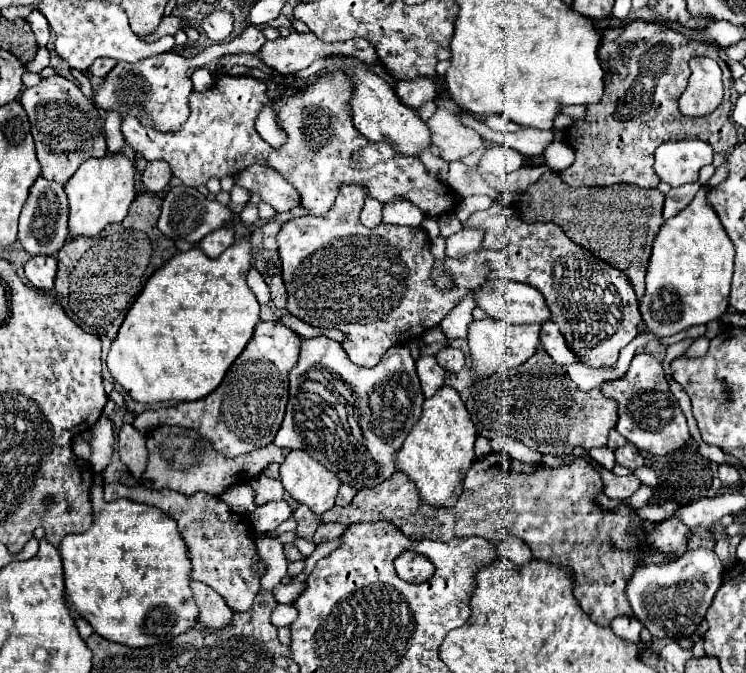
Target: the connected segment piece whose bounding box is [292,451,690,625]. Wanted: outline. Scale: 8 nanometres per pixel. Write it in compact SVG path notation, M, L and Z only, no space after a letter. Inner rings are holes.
M494 451L494 453L488 453L486 457L480 457L480 459L476 459L476 461L472 463L472 467L468 469L468 475L466 475L466 479L464 479L464 493L462 493L462 497L458 499L456 507L450 507L450 509L436 509L436 507L430 507L430 505L422 503L422 499L420 499L420 495L418 495L418 491L416 491L416 487L414 487L414 483L408 481L408 477L406 477L404 473L394 473L390 479L386 479L386 481L380 483L378 487L358 491L358 493L354 495L352 503L346 505L346 507L338 507L338 505L336 505L336 507L332 507L330 511L326 511L322 517L318 517L318 515L314 515L306 505L298 505L298 509L292 513L292 517L294 517L294 521L298 523L298 527L296 527L296 531L294 531L296 537L301 537L307 541L313 541L314 531L316 531L322 523L352 525L352 523L358 523L358 521L380 521L380 519L392 521L394 525L398 525L398 529L400 529L410 541L422 541L422 539L448 541L448 539L452 539L452 537L478 535L478 537L484 537L484 539L488 539L488 541L492 541L492 543L498 543L498 541L502 541L502 539L506 539L506 537L510 537L510 535L518 535L522 541L526 541L526 543L530 545L534 559L544 559L544 561L548 561L548 563L560 563L560 565L564 565L564 567L570 567L570 569L576 573L576 577L578 577L578 579L576 579L576 595L578 595L578 599L580 599L582 609L594 619L594 623L598 623L598 625L610 625L610 621L616 619L618 615L634 615L634 611L632 611L632 607L630 607L630 601L626 599L626 583L630 581L630 575L634 575L636 567L640 565L640 555L642 555L642 553L648 553L648 551L654 551L654 553L660 553L660 555L666 555L666 557L672 557L672 555L678 555L678 557L680 557L682 553L688 551L690 527L688 527L686 523L682 523L682 521L680 521L678 517L674 517L674 515L668 517L668 519L664 519L664 521L656 521L656 523L654 523L654 521L648 521L648 519L640 519L640 517L638 517L638 509L632 507L632 505L628 505L628 503L620 503L616 509L604 509L604 507L598 505L598 501L596 501L596 495L598 495L598 493L602 493L602 477L600 477L600 473L598 473L584 457L572 457L566 465L548 467L548 465L544 465L544 463L536 463L536 465L522 463L522 461L512 459L508 453Z

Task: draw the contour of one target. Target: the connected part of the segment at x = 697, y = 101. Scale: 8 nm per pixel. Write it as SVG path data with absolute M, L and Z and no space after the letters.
M694 57L690 61L690 71L692 71L692 75L688 79L688 87L678 101L679 110L683 115L692 115L692 117L706 115L706 113L714 111L722 101L722 71L720 71L718 63L708 57Z

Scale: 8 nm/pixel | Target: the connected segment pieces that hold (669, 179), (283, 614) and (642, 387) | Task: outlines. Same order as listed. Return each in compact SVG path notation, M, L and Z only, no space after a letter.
M668 141L656 149L654 171L670 187L698 181L698 171L712 163L712 147L704 141Z
M292 603L290 605L276 605L276 609L272 611L272 619L270 621L276 627L284 627L284 625L292 625L296 617L298 617L298 611L292 607Z
M650 353L634 355L628 373L618 381L606 381L600 385L600 391L618 403L618 425L616 429L640 451L652 455L668 455L690 439L686 417L678 405L678 399L670 391L664 369L660 361Z

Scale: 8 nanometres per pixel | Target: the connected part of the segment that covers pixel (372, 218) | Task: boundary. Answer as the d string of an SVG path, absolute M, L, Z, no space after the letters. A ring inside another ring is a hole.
M368 197L364 201L364 207L362 207L362 223L366 227L376 227L382 223L382 203L378 199L372 199Z

